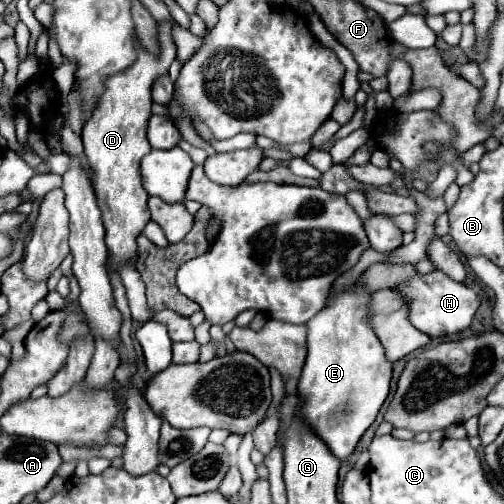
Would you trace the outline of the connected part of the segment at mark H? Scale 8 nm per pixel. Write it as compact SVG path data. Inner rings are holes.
M435 270L427 276L415 274L413 278L401 282L407 286L407 294L411 294L411 324L431 338L439 338L445 334L455 334L471 326L475 312L479 310L479 296L461 282L451 280L447 274Z

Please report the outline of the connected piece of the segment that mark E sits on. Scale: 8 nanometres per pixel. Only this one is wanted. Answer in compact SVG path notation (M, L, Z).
M353 282L347 290L329 294L323 310L319 310L319 314L315 314L307 322L309 354L303 366L303 374L299 378L299 396L301 396L299 414L307 424L311 424L313 430L317 430L317 436L325 440L329 450L339 460L345 460L355 450L363 432L375 422L375 416L389 394L393 376L393 364L385 358L385 348L369 324L369 302L371 294L365 290L365 286Z

